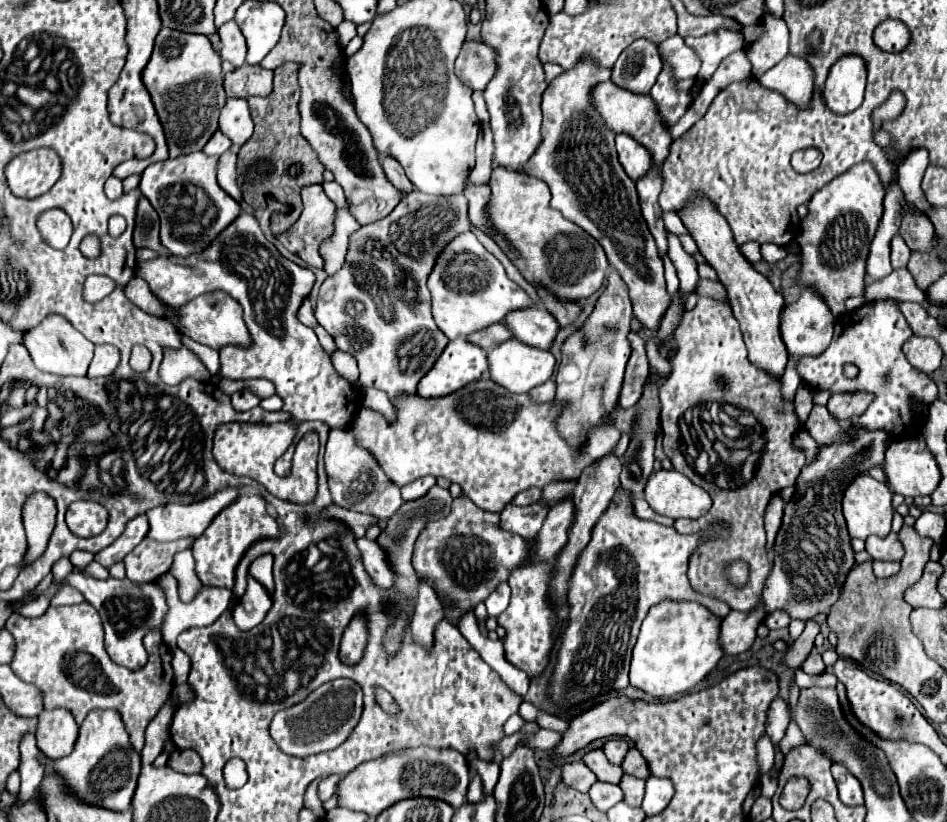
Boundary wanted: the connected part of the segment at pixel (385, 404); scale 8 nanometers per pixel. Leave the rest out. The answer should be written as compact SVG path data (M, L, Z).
M364 390L362 404L382 412L390 422L394 422L394 410L392 410L392 404L388 402L388 394L386 392L382 392L382 390Z

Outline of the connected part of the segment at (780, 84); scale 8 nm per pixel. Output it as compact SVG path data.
M786 56L764 76L758 78L764 88L782 92L798 106L806 106L812 98L812 68L796 56Z

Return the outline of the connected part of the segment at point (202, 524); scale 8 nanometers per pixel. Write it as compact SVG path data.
M224 488L216 492L212 498L206 498L196 504L166 504L146 512L148 518L148 536L156 542L170 542L186 536L198 538L206 526L212 522L216 512L226 508L232 500L236 500L236 488Z

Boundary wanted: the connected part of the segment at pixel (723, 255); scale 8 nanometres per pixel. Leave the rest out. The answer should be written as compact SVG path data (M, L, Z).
M696 198L688 208L680 212L686 228L690 230L694 242L698 244L700 254L708 260L708 264L718 272L720 282L728 288L730 304L734 318L740 324L744 334L744 342L748 348L748 360L762 372L772 378L780 378L788 364L788 350L780 338L780 312L784 308L784 298L772 288L772 284L752 268L752 264L740 254L738 244L732 240L732 232L724 216L720 216L714 204L706 198Z

